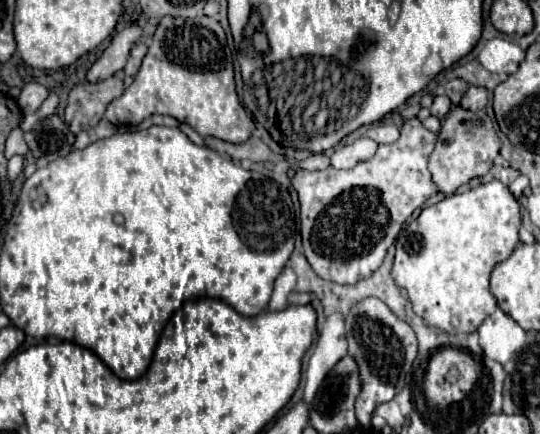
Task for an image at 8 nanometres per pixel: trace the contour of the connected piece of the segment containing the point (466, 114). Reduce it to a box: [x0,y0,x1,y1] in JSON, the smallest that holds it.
[429,107,501,195]

